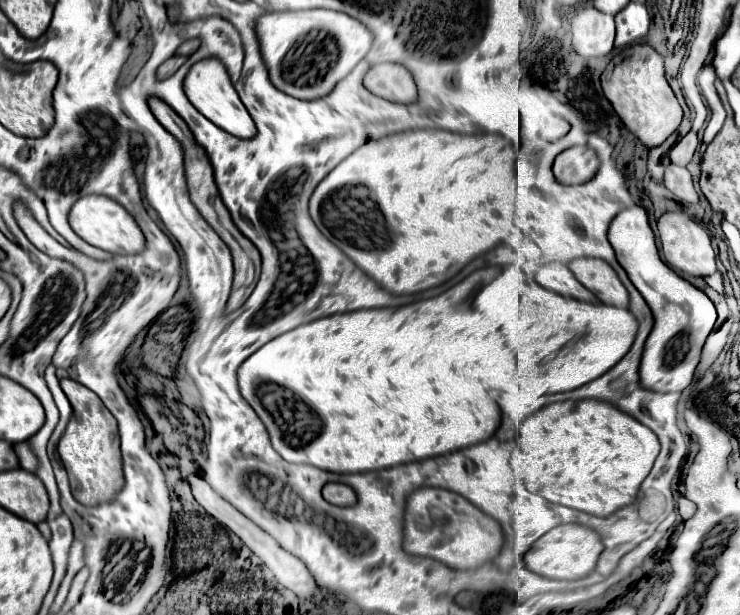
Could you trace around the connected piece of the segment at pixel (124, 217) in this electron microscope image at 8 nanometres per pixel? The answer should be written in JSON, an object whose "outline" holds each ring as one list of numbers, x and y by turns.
{"outline":[[82,196,80,200,74,202,70,214,68,214,70,226,72,230,86,240,88,244,102,248,110,254,136,254,144,248,144,234,140,232,136,220,126,212,124,206,120,206,118,202,114,202,112,198,106,196]]}

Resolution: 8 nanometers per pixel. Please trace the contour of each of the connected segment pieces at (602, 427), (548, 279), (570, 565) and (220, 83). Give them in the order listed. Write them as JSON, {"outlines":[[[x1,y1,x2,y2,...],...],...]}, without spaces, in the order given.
{"outlines":[[[566,400,548,404,520,422,520,448,526,454,524,484,530,492,604,518,634,502,660,442,648,426,610,402]],[[544,264,536,270,534,276,536,282,540,282,540,286,544,286,546,290,556,290,556,294,564,294,570,298,578,298,578,300,586,300,586,302,598,302,596,296,592,292,588,292,576,278,574,274,568,270,568,266,564,264]],[[560,524,554,530,546,532,538,542,534,542,534,546,524,556,524,562,526,568,538,576,554,580,578,580,594,572,602,550,604,546,596,530,582,524]],[[210,58,210,60,202,60,196,66,190,68,188,76,184,78,184,92,188,96,188,100,194,104,194,108,198,112,202,112,210,122,214,122,218,128,226,130,228,134,242,138,242,140,252,140,256,136,256,124,250,118,246,106,242,104,242,100,238,98,226,68,220,64,220,60]]]}

